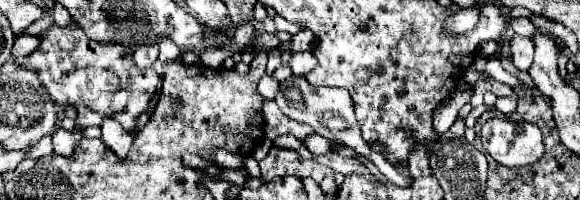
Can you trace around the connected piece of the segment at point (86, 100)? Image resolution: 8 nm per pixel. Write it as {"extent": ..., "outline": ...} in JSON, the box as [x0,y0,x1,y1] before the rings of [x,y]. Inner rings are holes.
{"extent":[17,26,161,136],"outline":[[[51,26],[45,32],[39,34],[41,36],[41,44],[37,46],[37,50],[31,56],[25,58],[17,58],[17,66],[21,70],[31,70],[39,76],[41,84],[47,88],[50,97],[53,98],[55,106],[61,108],[69,108],[73,106],[77,110],[77,124],[81,124],[81,128],[87,126],[99,126],[101,120],[105,118],[115,118],[121,120],[121,126],[133,126],[133,130],[129,130],[133,136],[137,136],[137,118],[147,112],[147,106],[159,90],[161,85],[161,77],[153,70],[139,70],[133,64],[133,50],[125,48],[125,46],[113,46],[113,44],[97,44],[93,40],[89,40],[85,36],[85,32],[79,26],[71,26],[71,28],[59,28],[59,26]]]}

